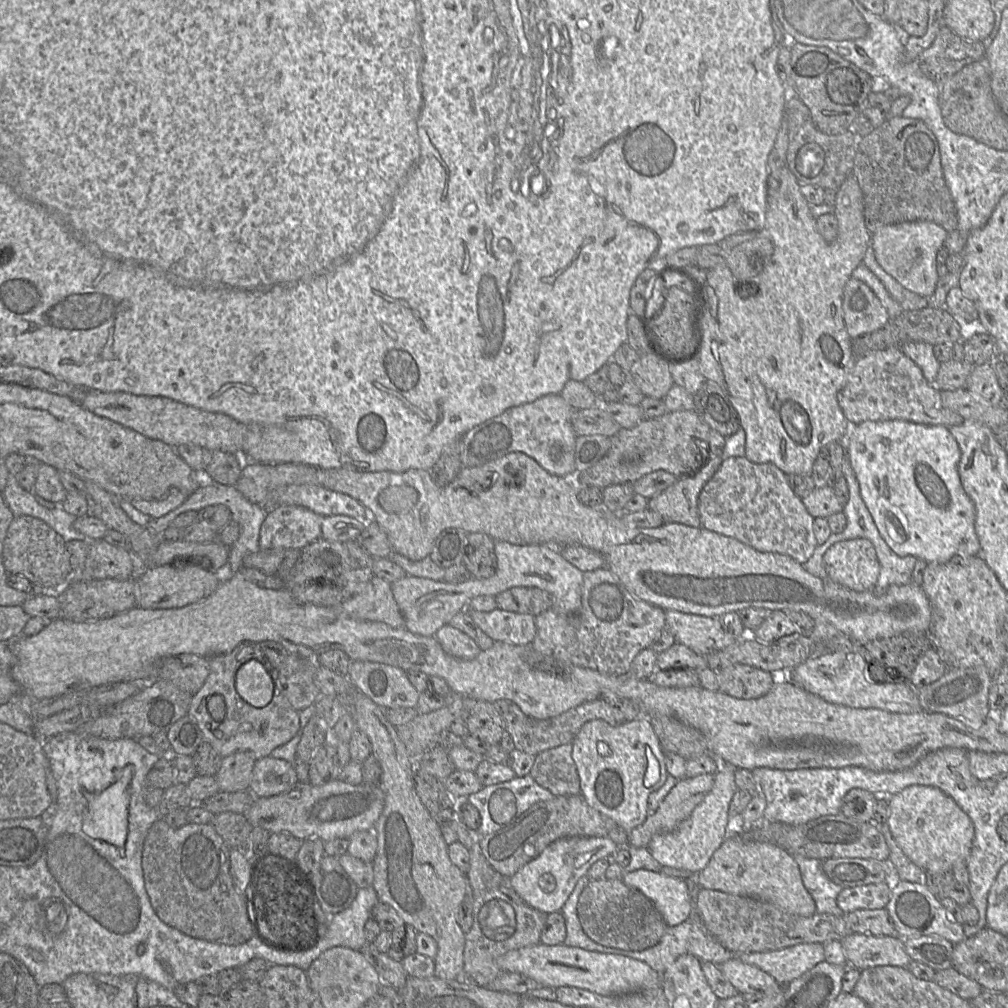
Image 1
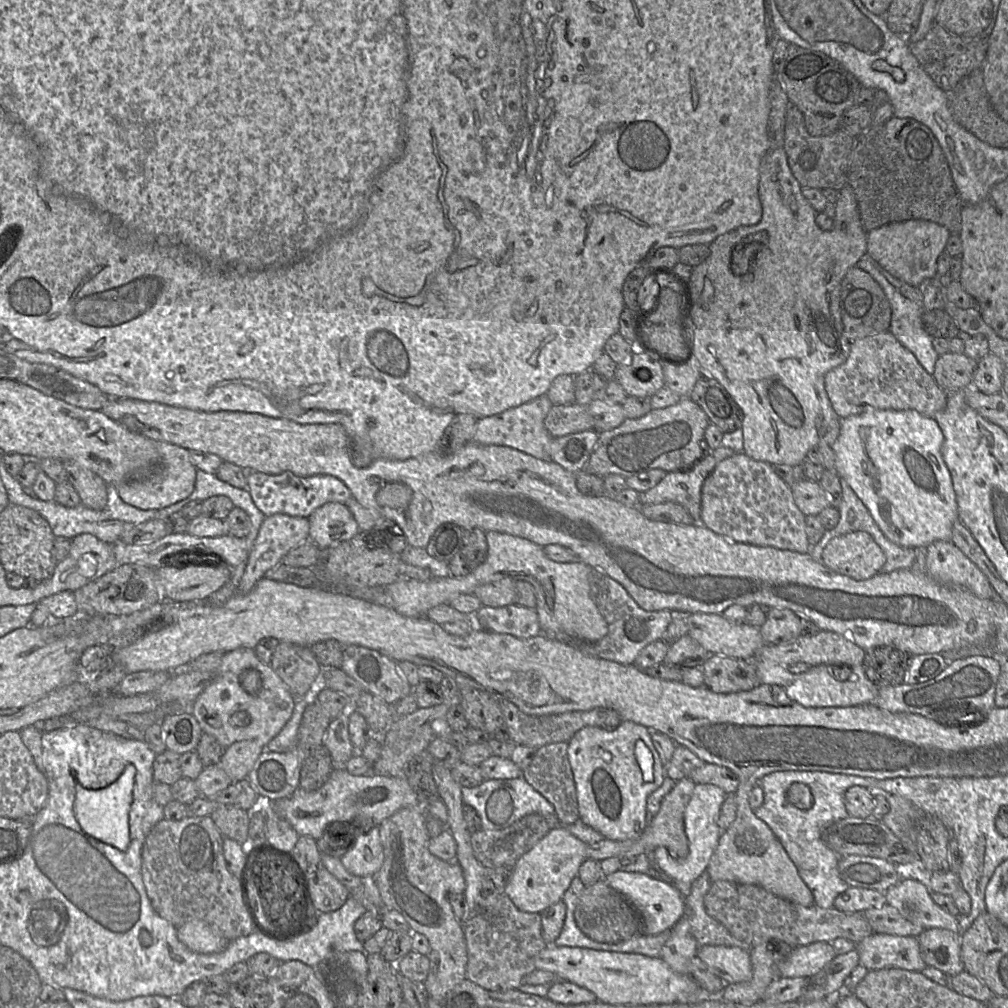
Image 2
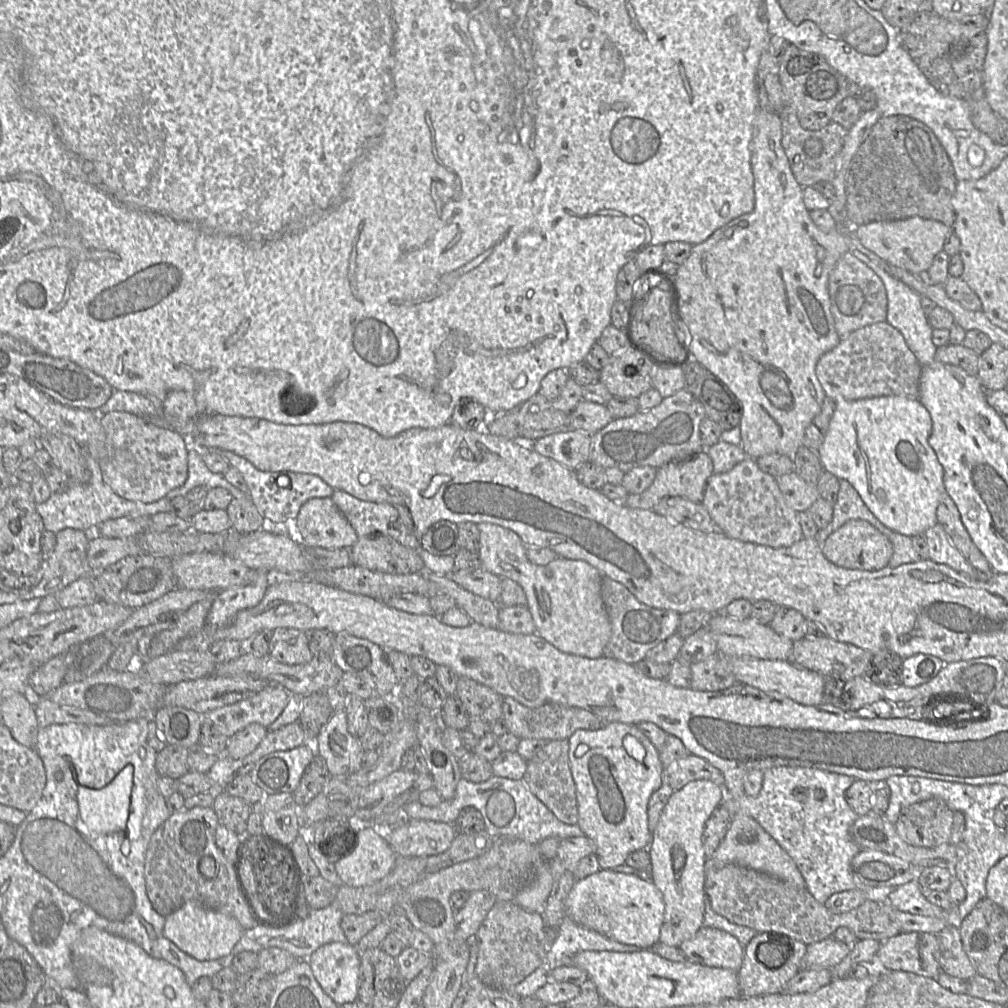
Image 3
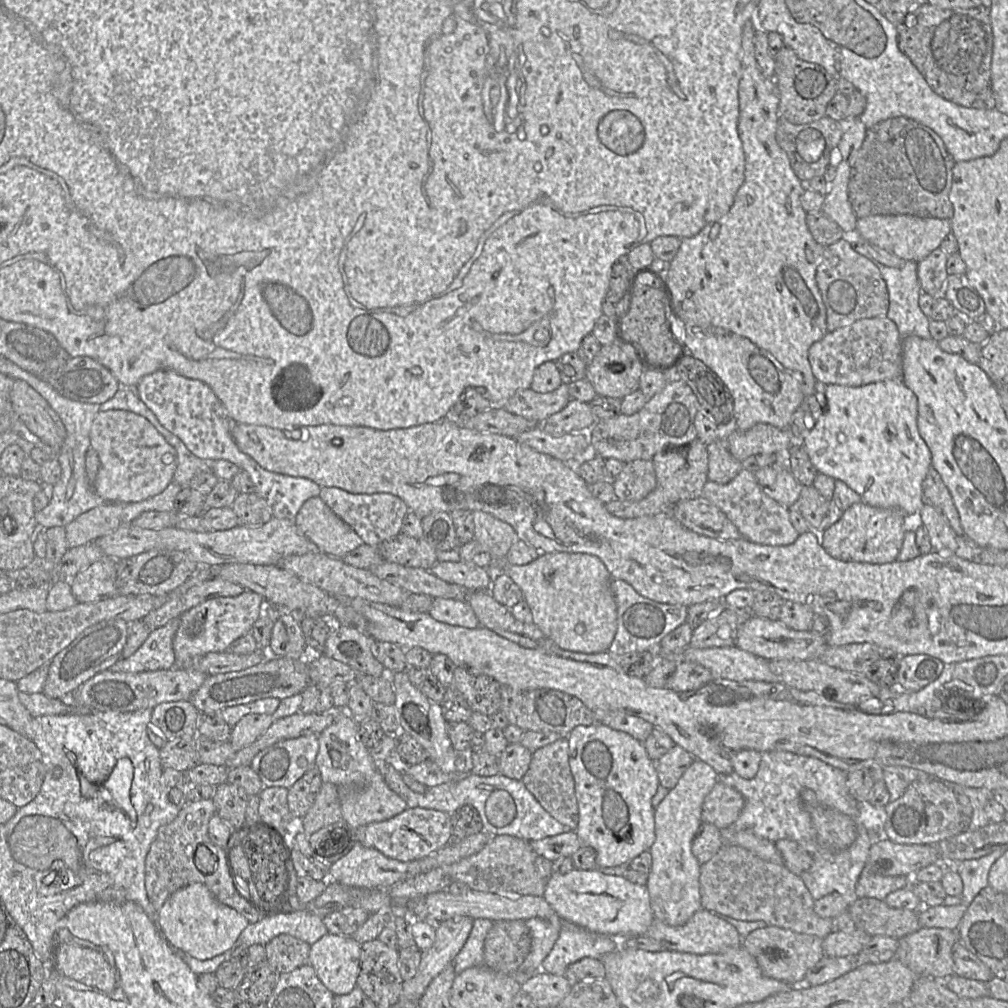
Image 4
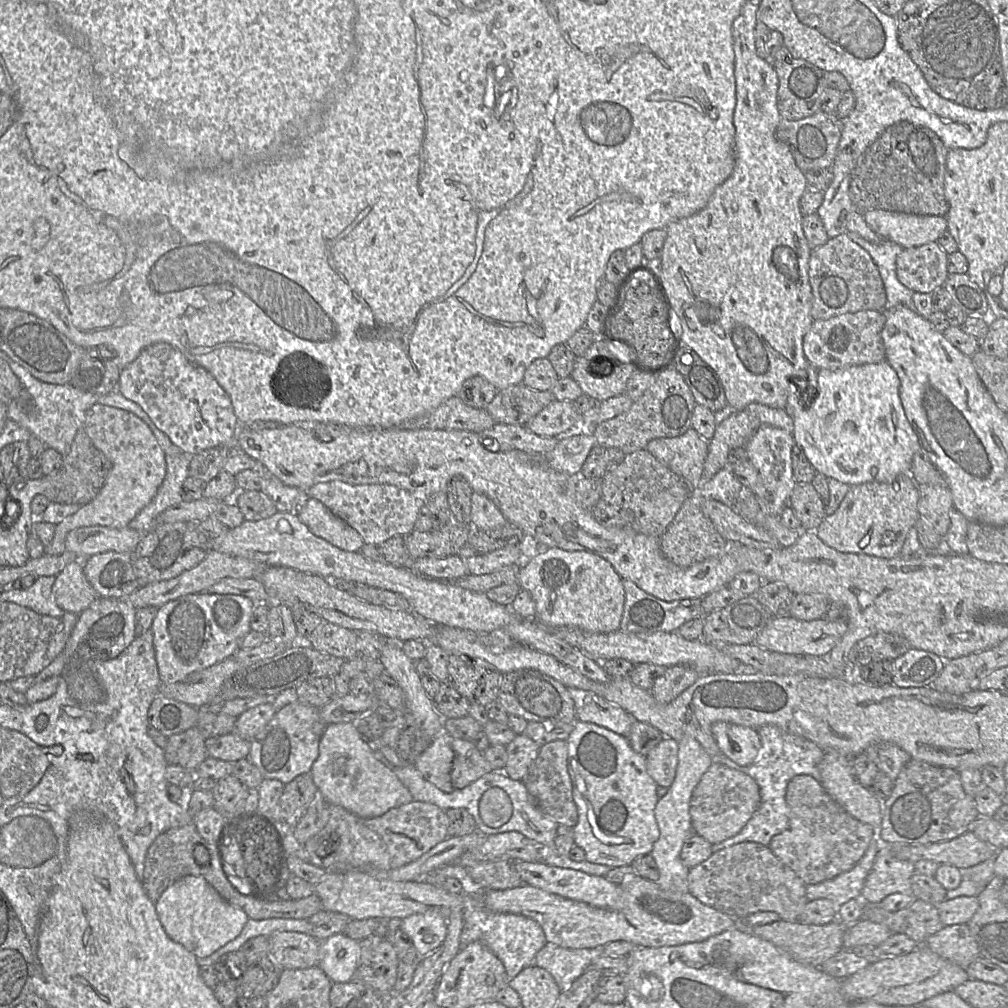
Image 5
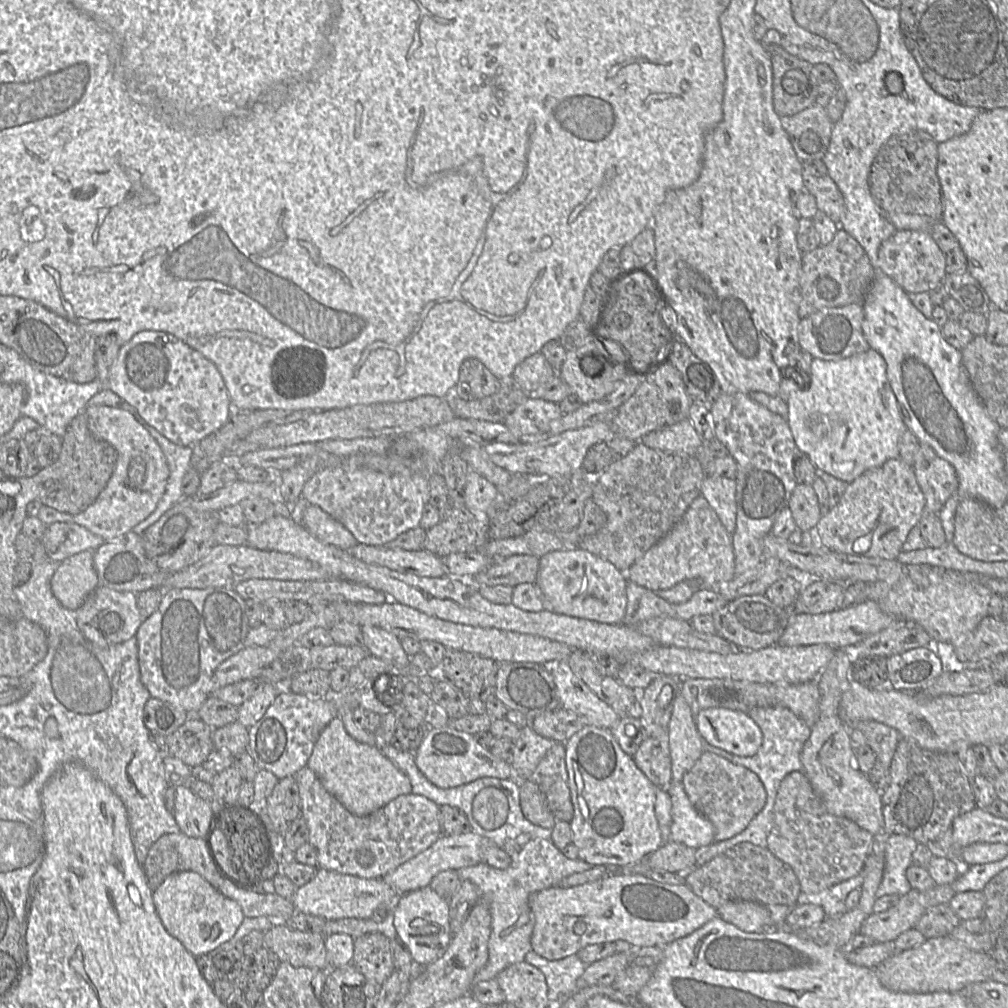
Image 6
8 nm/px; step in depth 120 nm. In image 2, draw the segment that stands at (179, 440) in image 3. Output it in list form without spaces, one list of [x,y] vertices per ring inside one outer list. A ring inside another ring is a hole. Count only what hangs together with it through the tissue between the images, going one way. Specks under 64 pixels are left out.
[[[156,441],[160,455],[158,469],[144,478],[131,479],[118,485],[120,498],[127,504],[141,510],[158,510],[187,498],[194,490],[197,468],[190,459],[190,451],[166,441]]]

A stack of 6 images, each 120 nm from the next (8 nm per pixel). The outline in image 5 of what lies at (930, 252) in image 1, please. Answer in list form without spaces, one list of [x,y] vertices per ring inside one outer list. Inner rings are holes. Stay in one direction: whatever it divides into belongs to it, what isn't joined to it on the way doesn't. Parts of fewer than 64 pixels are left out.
[[[869,210],[863,215],[866,224],[881,238],[903,248],[937,242],[947,230],[945,216],[914,215],[887,210]]]

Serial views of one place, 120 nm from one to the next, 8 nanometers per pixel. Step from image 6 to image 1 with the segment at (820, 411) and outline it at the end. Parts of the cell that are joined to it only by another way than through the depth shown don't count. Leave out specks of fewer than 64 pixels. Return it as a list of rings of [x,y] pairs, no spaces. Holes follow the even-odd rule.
[[[904,420],[864,421],[851,427],[846,452],[861,498],[880,536],[896,555],[914,556],[927,563],[946,563],[954,556],[980,556],[981,548],[975,532],[975,507],[965,493],[958,473],[960,448],[947,427]]]

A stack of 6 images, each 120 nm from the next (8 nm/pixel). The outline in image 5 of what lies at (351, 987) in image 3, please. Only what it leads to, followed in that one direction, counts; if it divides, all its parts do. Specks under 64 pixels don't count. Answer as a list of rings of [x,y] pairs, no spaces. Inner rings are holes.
[[[335,934],[320,942],[318,966],[332,983],[346,983],[356,976],[359,957],[359,941]]]

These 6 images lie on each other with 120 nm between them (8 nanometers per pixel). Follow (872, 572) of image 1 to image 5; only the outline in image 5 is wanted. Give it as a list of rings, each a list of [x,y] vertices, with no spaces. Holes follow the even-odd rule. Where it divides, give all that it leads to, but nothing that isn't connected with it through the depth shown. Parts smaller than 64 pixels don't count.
[[[910,473],[901,474],[891,482],[867,482],[850,486],[835,513],[825,516],[815,530],[819,539],[827,546],[841,553],[855,553],[892,559],[900,556],[908,532],[915,527],[918,512],[919,486]]]

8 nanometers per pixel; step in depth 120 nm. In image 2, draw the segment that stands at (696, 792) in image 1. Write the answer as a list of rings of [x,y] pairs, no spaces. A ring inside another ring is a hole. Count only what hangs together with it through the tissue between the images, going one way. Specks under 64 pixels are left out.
[[[689,778],[676,782],[674,788],[663,798],[657,815],[647,824],[643,833],[636,839],[625,841],[613,841],[604,839],[588,845],[588,859],[602,861],[610,857],[623,857],[646,855],[653,852],[657,847],[664,846],[674,859],[683,859],[689,853],[688,839],[684,828],[684,812],[690,801],[696,784]]]

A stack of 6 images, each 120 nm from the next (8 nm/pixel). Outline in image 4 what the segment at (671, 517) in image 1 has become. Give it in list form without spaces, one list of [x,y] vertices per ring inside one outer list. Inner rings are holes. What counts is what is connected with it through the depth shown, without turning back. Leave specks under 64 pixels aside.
[[[696,438],[689,444],[679,447],[680,448],[674,452],[665,452],[663,450],[652,458],[657,483],[651,493],[644,499],[635,502],[613,500],[605,504],[607,511],[622,519],[669,514],[671,508],[678,502],[700,497],[708,481],[707,445]]]

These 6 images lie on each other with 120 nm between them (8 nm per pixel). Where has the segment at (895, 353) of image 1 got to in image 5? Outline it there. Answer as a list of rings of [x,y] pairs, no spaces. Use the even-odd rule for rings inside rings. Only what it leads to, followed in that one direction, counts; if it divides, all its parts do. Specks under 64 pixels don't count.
[[[867,310],[813,321],[803,339],[803,351],[807,362],[818,369],[839,370],[885,361],[885,346],[881,337],[885,320],[884,312]]]

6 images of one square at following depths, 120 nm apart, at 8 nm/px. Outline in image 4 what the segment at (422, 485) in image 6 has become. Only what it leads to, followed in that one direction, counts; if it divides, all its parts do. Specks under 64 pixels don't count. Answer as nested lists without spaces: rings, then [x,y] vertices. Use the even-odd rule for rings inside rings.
[[[321,487],[319,498],[364,541],[378,546],[401,533],[402,523],[409,512],[406,503],[389,493],[353,494],[337,487]]]

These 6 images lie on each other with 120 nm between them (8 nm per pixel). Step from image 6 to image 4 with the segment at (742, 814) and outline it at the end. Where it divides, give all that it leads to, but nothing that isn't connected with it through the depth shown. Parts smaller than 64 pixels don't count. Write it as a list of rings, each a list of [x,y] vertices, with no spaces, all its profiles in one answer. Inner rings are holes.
[[[719,780],[704,799],[702,822],[725,830],[738,819],[744,804],[745,799],[738,790]]]

